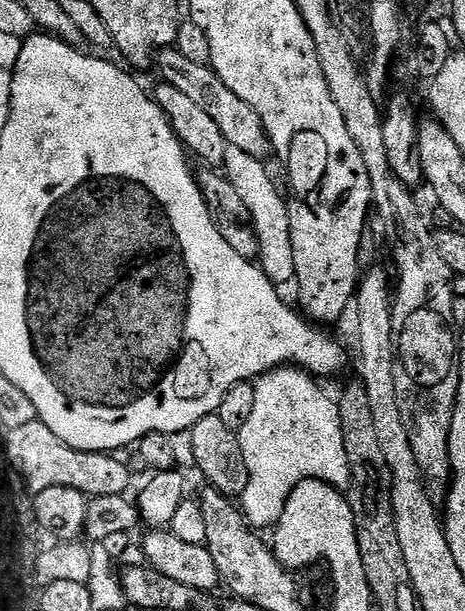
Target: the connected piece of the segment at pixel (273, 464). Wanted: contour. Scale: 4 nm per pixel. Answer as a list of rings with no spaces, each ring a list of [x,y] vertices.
[[[294,365],[267,371],[254,383],[256,409],[252,411],[252,417],[248,417],[248,425],[237,432],[248,480],[241,492],[240,511],[251,528],[277,525],[288,497],[300,481],[323,479],[325,483],[342,485],[350,475],[346,429],[341,421],[339,404],[330,400],[318,388],[318,383],[315,376]]]

